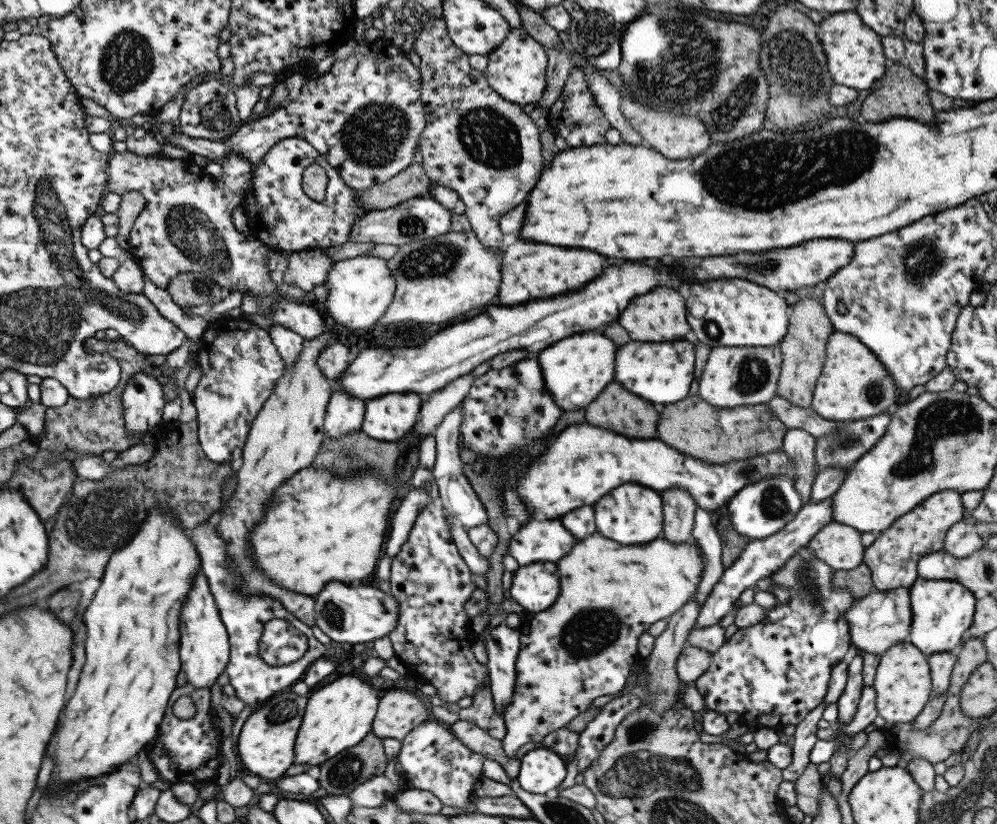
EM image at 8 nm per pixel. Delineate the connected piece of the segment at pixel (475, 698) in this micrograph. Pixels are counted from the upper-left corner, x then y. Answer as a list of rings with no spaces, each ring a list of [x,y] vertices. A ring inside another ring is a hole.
[[[489,684],[479,687],[479,691],[471,696],[471,706],[468,708],[459,708],[457,714],[458,719],[474,723],[479,729],[485,731],[487,735],[501,740],[506,732],[501,719],[495,710],[493,710],[493,702],[491,702],[491,692],[489,692]]]

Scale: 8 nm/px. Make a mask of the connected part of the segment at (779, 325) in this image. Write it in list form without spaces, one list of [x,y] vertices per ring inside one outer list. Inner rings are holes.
[[[717,278],[705,284],[691,284],[689,294],[685,298],[685,310],[689,310],[687,316],[687,324],[693,330],[695,338],[699,342],[705,344],[705,348],[713,348],[713,346],[729,346],[729,347],[771,347],[778,345],[786,334],[788,325],[788,313],[785,311],[785,301],[783,296],[757,286],[753,282],[741,280],[741,278]],[[699,308],[699,316],[691,316],[691,310]]]

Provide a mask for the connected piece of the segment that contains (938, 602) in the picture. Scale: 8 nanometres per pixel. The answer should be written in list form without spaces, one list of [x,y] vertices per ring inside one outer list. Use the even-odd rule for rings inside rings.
[[[919,576],[907,589],[913,614],[907,641],[925,656],[956,648],[971,624],[976,603],[974,594],[953,580],[926,579]]]

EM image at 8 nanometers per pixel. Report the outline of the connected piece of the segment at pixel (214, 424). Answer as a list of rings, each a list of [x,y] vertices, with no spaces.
[[[223,316],[207,324],[195,344],[192,354],[199,369],[198,383],[192,392],[192,403],[196,410],[196,437],[202,453],[215,463],[239,458],[246,441],[251,421],[257,416],[263,402],[269,396],[274,382],[281,376],[284,364],[269,334],[248,317],[228,318]]]

